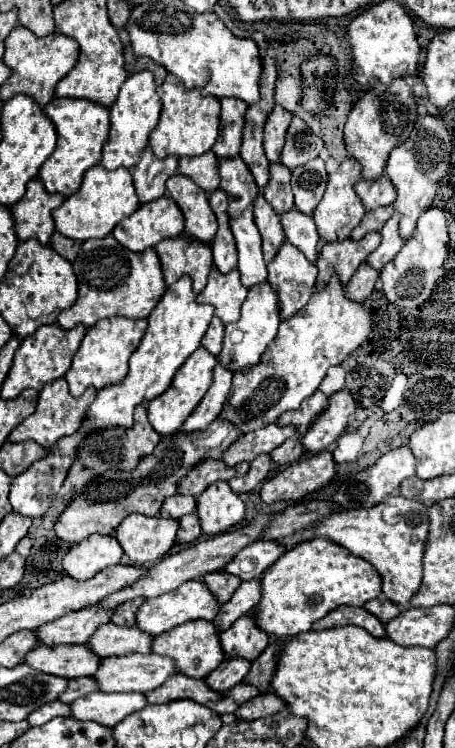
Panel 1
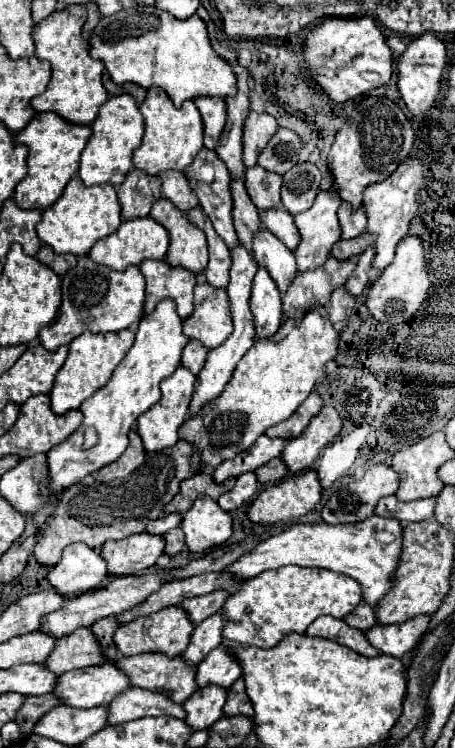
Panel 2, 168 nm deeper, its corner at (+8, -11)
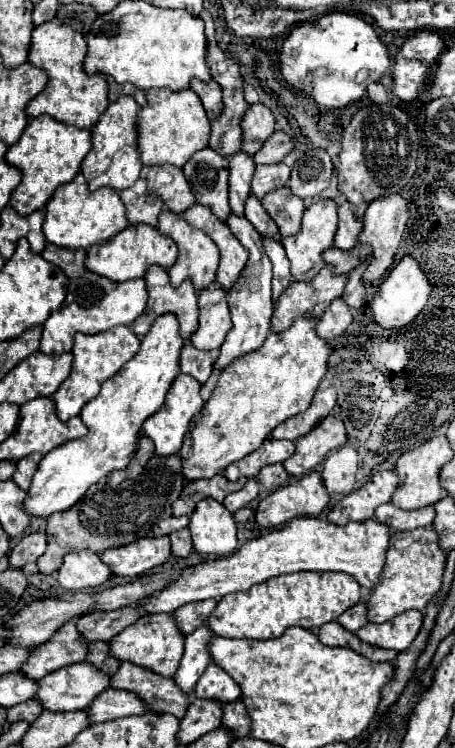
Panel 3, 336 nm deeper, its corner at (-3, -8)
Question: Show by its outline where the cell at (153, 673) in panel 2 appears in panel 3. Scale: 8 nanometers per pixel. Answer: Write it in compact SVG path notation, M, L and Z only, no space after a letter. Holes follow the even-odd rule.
M123 661L119 671L111 677L111 687L133 691L151 711L171 713L179 719L187 711L191 699L191 695L181 693L173 677L155 677L155 673L147 673L147 669L139 669L139 665L127 665L127 661Z

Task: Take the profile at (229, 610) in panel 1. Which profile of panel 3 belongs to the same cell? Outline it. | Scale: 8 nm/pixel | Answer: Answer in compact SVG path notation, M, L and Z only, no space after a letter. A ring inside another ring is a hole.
M203 625L191 633L191 637L185 637L185 653L181 659L181 665L177 669L175 683L185 691L191 693L197 679L205 671L205 667L211 663L211 655L207 653L207 645L211 643L213 633Z

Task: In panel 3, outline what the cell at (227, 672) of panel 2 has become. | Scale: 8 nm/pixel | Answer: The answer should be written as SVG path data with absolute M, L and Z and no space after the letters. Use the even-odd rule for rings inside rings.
M209 665L201 679L195 685L195 695L199 699L217 699L221 703L229 703L241 697L239 685L219 669L219 665Z

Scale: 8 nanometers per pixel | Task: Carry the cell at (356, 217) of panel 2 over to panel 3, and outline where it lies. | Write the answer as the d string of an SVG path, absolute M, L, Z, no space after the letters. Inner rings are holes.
M343 201L339 205L339 229L335 235L335 247L353 249L357 245L359 229L363 229L363 221L355 217L353 205L349 201Z

